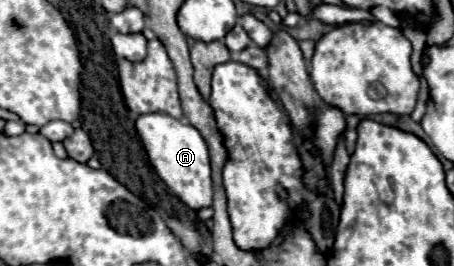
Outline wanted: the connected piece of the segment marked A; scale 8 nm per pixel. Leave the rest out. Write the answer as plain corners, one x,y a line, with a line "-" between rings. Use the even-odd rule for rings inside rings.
163,112
143,114
137,118
135,126
147,150
151,166
155,168
159,178
171,188
171,192
191,210
201,210
205,206
211,206
213,184
211,184
209,154
207,154
207,144
197,132
197,128

